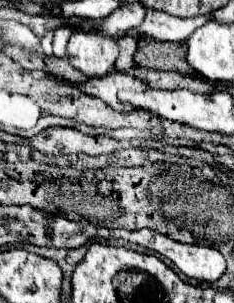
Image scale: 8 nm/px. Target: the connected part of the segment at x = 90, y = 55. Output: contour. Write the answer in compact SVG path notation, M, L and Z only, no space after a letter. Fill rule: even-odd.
M76 31L68 43L68 57L84 75L102 77L114 67L118 57L116 37L100 35L100 31Z

